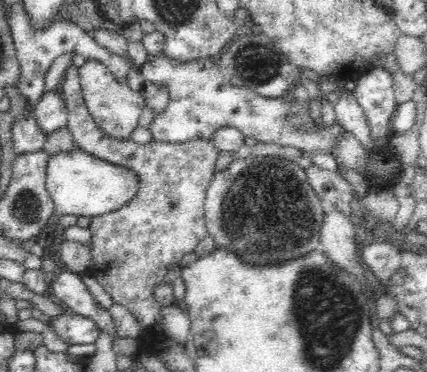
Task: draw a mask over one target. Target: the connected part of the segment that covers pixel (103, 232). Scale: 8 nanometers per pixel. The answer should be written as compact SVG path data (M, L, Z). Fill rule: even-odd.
M73 61L63 72L60 95L68 107L67 129L73 136L74 146L112 161L114 164L130 165L140 173L142 190L138 198L126 208L93 219L92 231L96 263L93 268L122 266L118 270L100 270L98 278L114 280L120 274L130 274L130 284L102 284L113 302L122 304L134 317L138 327L150 328L156 323L160 304L152 295L152 288L164 282L168 270L178 267L180 260L202 243L206 234L203 206L210 182L216 178L216 162L221 153L214 140L187 140L181 143L152 140L144 145L130 140L116 140L102 134L91 119L84 103L79 82L79 68Z

